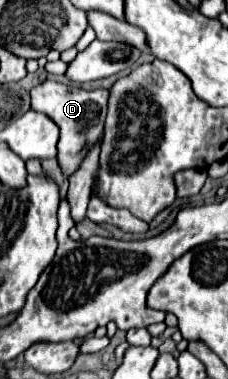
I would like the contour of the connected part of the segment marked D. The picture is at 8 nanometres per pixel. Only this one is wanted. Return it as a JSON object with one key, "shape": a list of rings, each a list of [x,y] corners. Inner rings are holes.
{"shape":[[[45,80],[31,90],[31,108],[35,112],[47,114],[61,130],[57,158],[67,176],[71,176],[75,168],[79,168],[87,150],[93,148],[95,142],[101,138],[107,114],[107,96],[109,90],[83,90],[79,86],[61,84],[55,80]]]}

